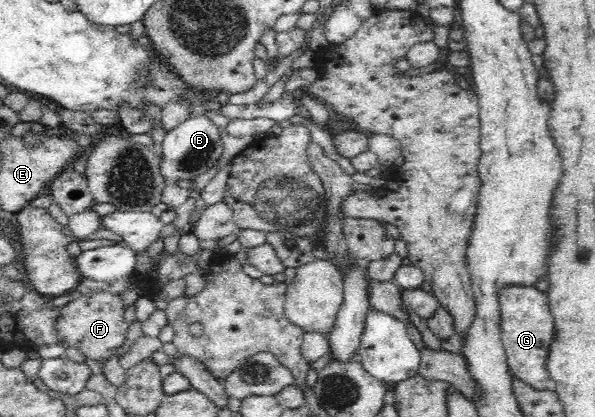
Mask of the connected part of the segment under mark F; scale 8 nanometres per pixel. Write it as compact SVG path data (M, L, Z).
M95 291L89 295L72 294L70 301L63 307L63 315L57 317L57 332L64 337L65 347L79 349L83 356L97 360L111 361L127 339L129 324L123 319L125 308L120 295L108 291Z

